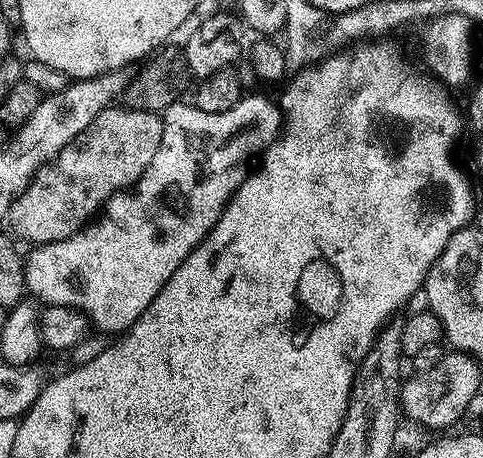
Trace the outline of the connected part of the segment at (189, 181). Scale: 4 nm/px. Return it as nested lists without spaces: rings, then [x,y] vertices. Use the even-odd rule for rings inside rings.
[[[258,95],[243,96],[241,101],[236,103],[236,107],[232,107],[228,111],[220,111],[219,113],[209,113],[208,111],[200,111],[197,105],[187,103],[185,100],[179,99],[173,105],[169,105],[167,109],[162,110],[160,116],[162,119],[162,134],[160,135],[160,147],[156,147],[156,155],[152,155],[152,163],[148,163],[148,167],[144,171],[144,175],[140,175],[140,179],[129,191],[123,191],[117,196],[110,198],[104,206],[104,214],[106,217],[99,216],[97,219],[91,220],[90,224],[80,233],[74,233],[66,241],[53,241],[47,245],[39,245],[31,248],[28,256],[25,258],[26,267],[26,287],[27,290],[39,302],[49,303],[52,305],[67,305],[73,309],[81,309],[91,322],[94,321],[106,333],[114,333],[113,335],[121,335],[134,325],[134,320],[141,315],[148,303],[152,303],[152,299],[156,299],[156,295],[160,295],[160,291],[164,287],[164,283],[168,283],[168,279],[172,279],[172,275],[176,271],[176,267],[180,267],[180,263],[184,263],[184,259],[188,259],[191,251],[204,240],[205,237],[216,227],[216,223],[220,219],[220,215],[225,211],[226,205],[234,198],[234,193],[245,183],[248,174],[251,172],[252,164],[250,160],[257,158],[266,152],[266,148],[277,141],[284,128],[284,113],[277,104],[274,105],[266,97],[254,97]]]

